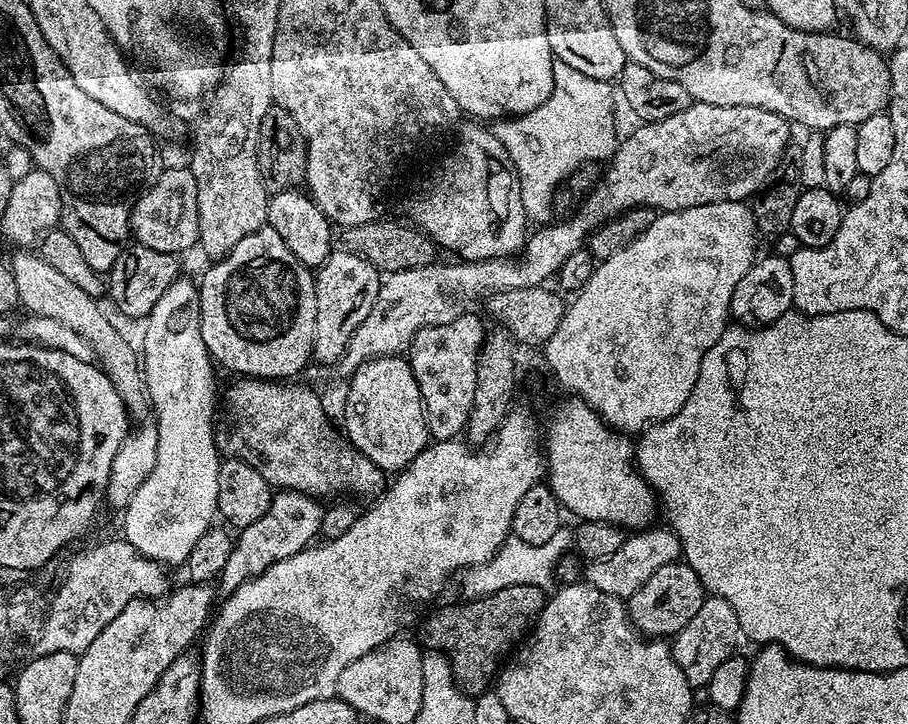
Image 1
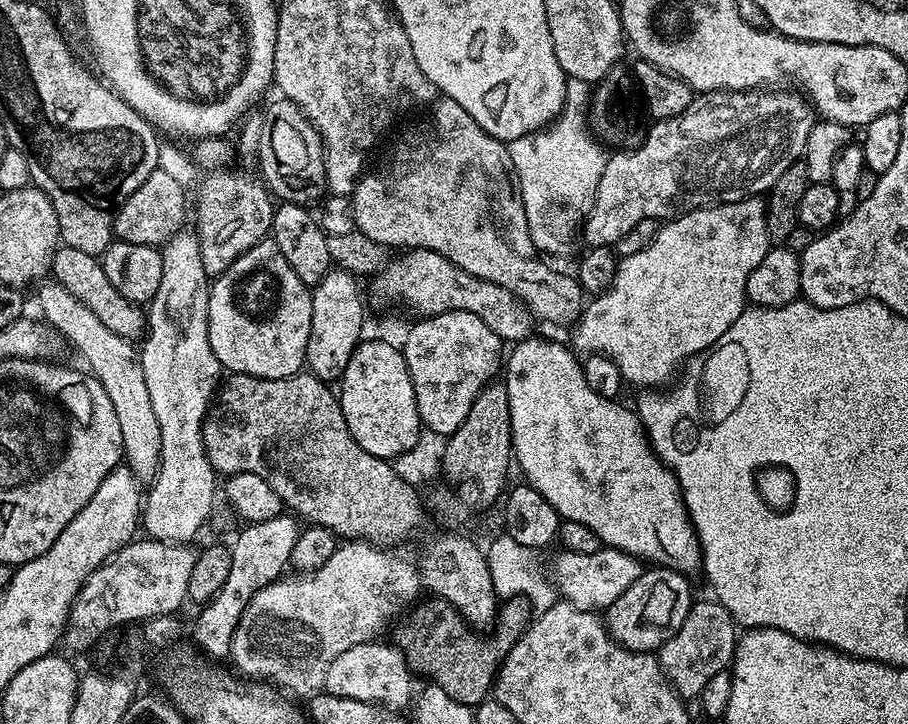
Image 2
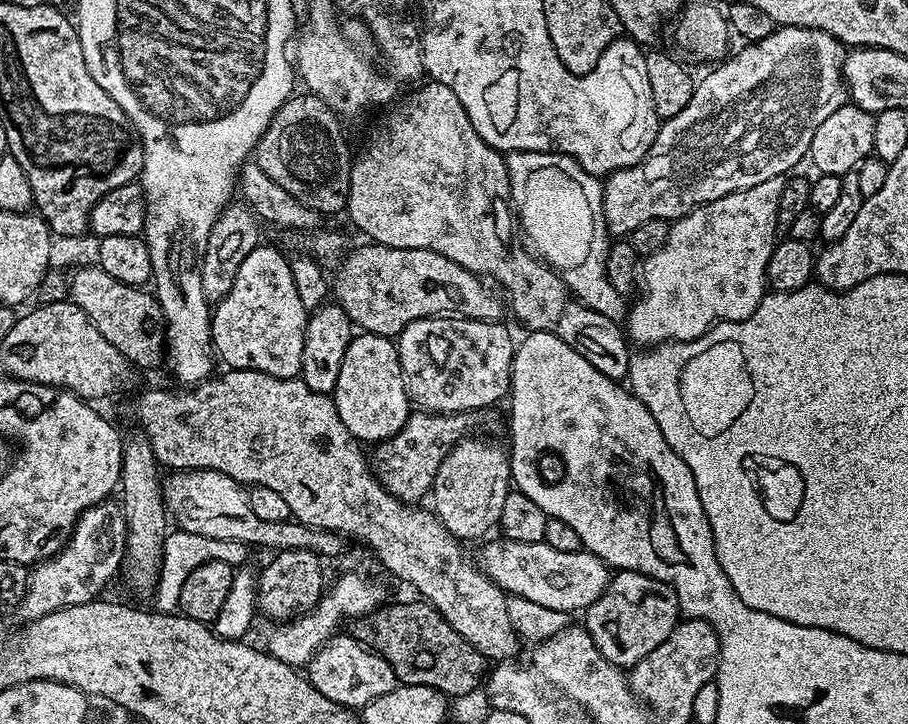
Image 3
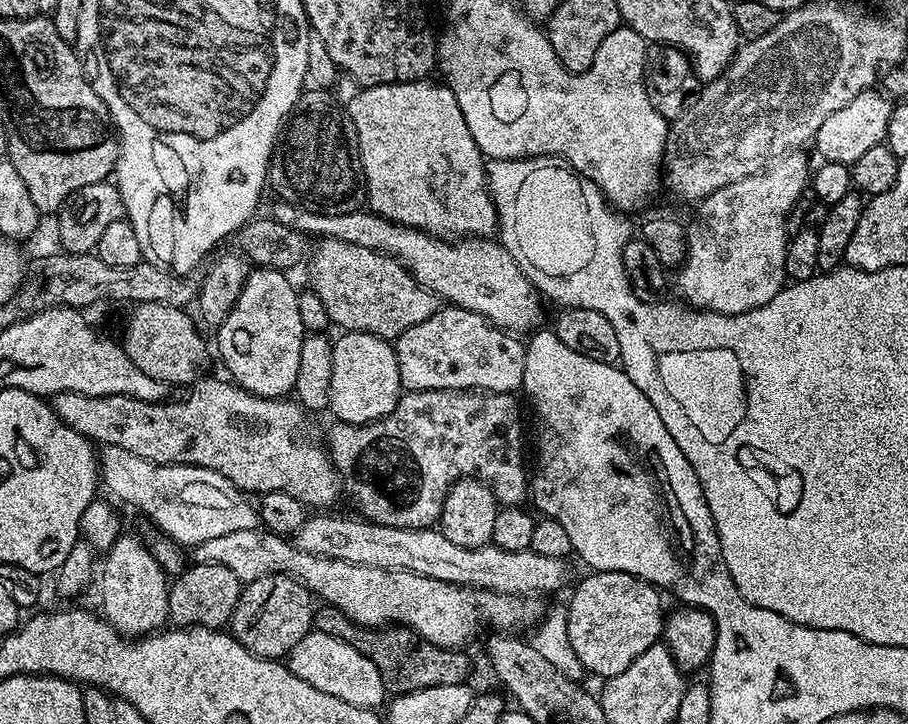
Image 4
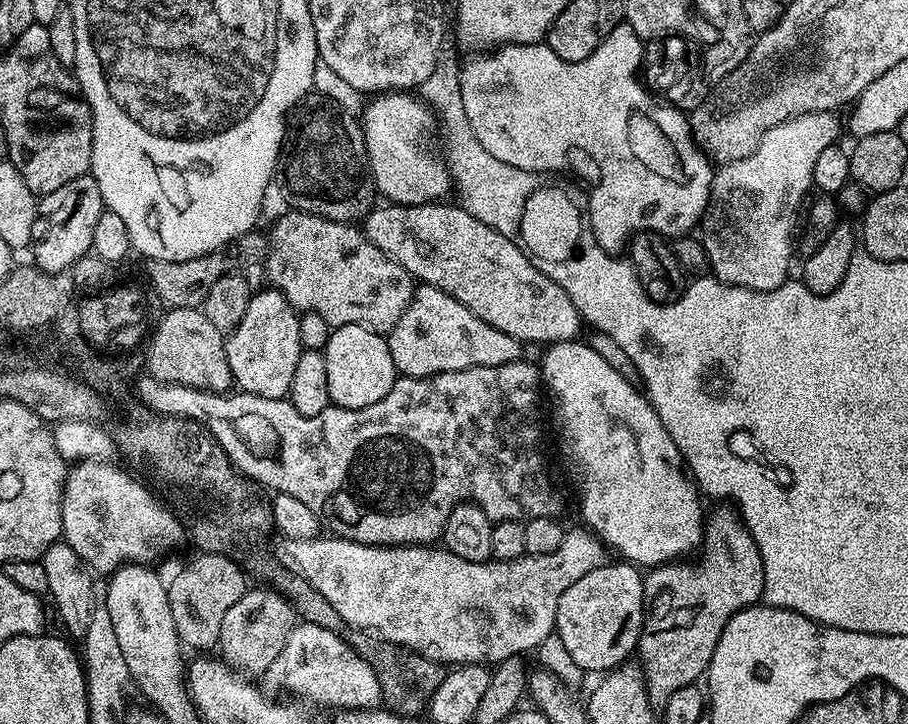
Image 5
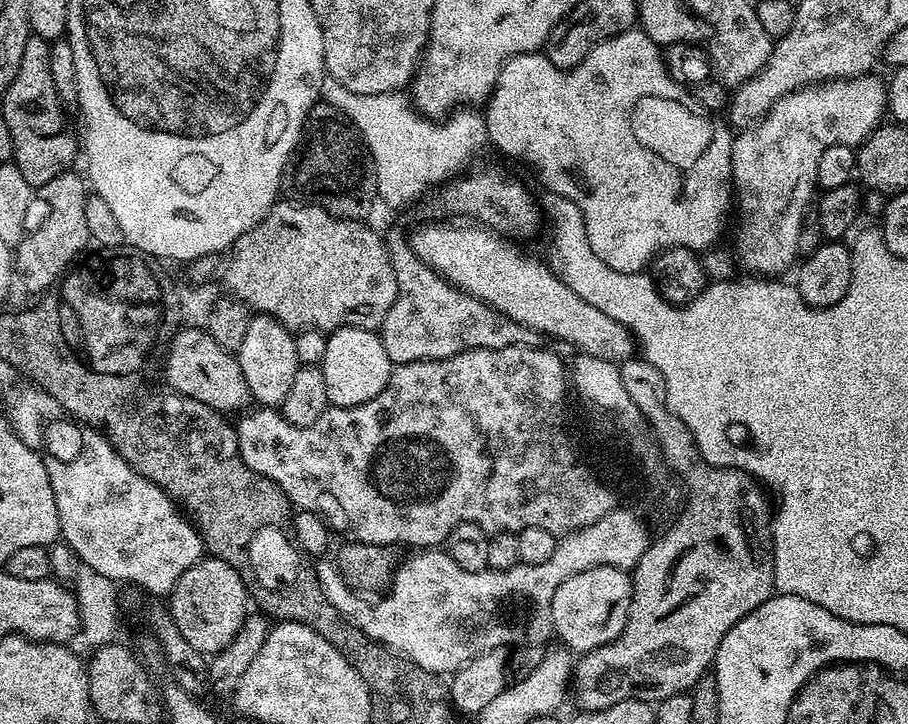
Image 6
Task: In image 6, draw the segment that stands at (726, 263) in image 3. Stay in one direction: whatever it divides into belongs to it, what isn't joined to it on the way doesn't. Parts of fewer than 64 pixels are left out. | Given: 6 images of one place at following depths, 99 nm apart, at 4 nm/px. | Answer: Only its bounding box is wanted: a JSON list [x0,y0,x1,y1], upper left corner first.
[732,74,888,276]

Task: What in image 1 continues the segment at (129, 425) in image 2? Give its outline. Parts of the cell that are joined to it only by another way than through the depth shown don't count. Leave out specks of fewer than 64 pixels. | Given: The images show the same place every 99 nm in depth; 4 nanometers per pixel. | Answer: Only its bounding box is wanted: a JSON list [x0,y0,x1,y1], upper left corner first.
[10,250,150,422]

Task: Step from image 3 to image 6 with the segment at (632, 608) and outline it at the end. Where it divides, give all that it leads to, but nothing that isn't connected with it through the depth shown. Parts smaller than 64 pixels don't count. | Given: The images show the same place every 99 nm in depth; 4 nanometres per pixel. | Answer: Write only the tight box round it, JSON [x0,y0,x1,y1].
[552,564,632,654]

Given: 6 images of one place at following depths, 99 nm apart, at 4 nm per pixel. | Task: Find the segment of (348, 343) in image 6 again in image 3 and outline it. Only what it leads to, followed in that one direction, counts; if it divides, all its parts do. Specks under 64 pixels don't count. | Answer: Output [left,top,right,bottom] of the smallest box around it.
[334,331,410,442]

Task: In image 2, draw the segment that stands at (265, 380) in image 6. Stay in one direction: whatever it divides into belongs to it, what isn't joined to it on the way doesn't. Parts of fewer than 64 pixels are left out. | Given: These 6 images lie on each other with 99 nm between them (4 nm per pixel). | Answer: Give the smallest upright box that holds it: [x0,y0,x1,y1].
[208,238,312,380]

